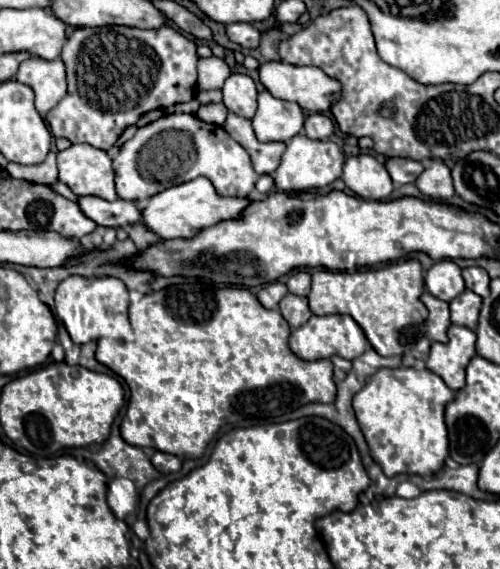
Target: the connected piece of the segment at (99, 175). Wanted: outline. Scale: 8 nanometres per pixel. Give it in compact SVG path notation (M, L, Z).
M88 143L70 145L58 153L60 181L66 183L78 197L96 195L106 201L116 201L112 161L106 151Z

